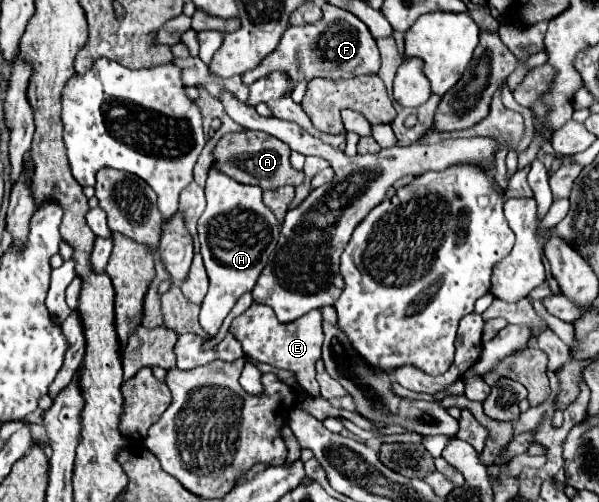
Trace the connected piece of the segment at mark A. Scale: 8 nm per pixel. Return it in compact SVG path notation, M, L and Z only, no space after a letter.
M242 130L234 134L224 134L214 148L214 162L224 174L242 182L256 184L262 190L274 190L280 186L298 186L304 180L304 170L294 170L290 164L290 146L266 132Z

